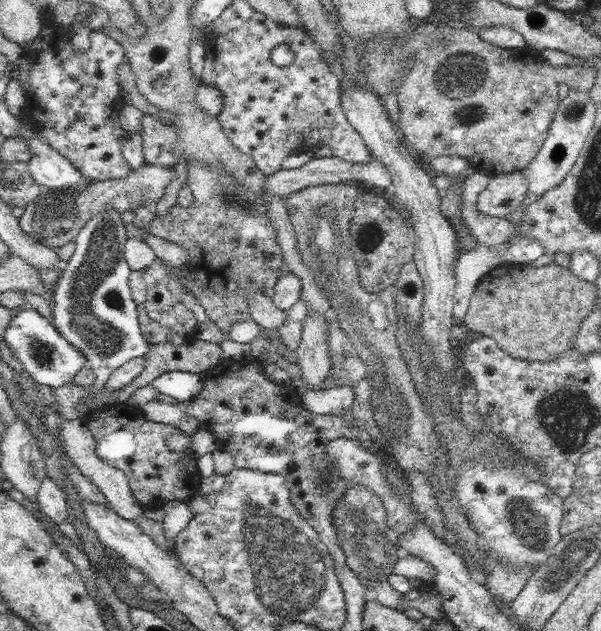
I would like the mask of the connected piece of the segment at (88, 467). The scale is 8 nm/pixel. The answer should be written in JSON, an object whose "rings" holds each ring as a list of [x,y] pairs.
{"rings":[[[80,418],[65,420],[62,423],[60,434],[62,434],[63,439],[63,450],[67,456],[76,464],[82,475],[90,478],[102,490],[102,493],[106,496],[106,501],[120,517],[136,521],[140,515],[148,512],[132,495],[126,474],[116,467],[109,466],[97,456],[95,453],[96,442],[92,431],[82,424]]]}

